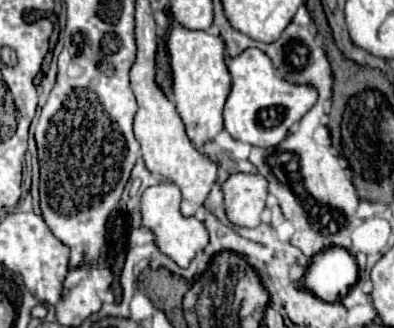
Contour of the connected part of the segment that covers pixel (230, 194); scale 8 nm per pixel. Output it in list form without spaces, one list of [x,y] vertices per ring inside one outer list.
[[[234,173],[224,181],[222,191],[224,191],[226,215],[234,225],[244,227],[260,225],[260,213],[266,207],[266,195],[268,195],[268,181],[260,173]]]

